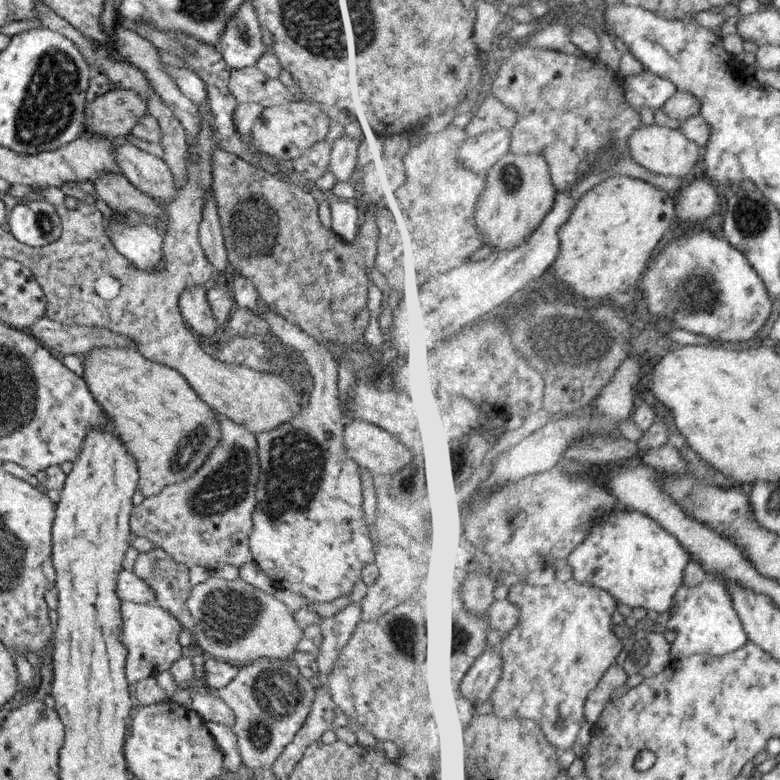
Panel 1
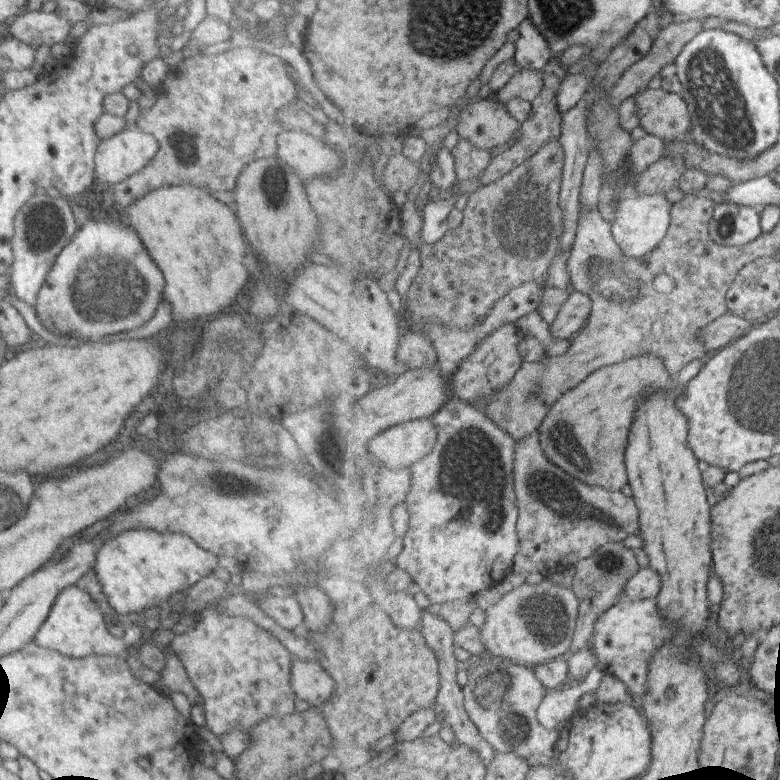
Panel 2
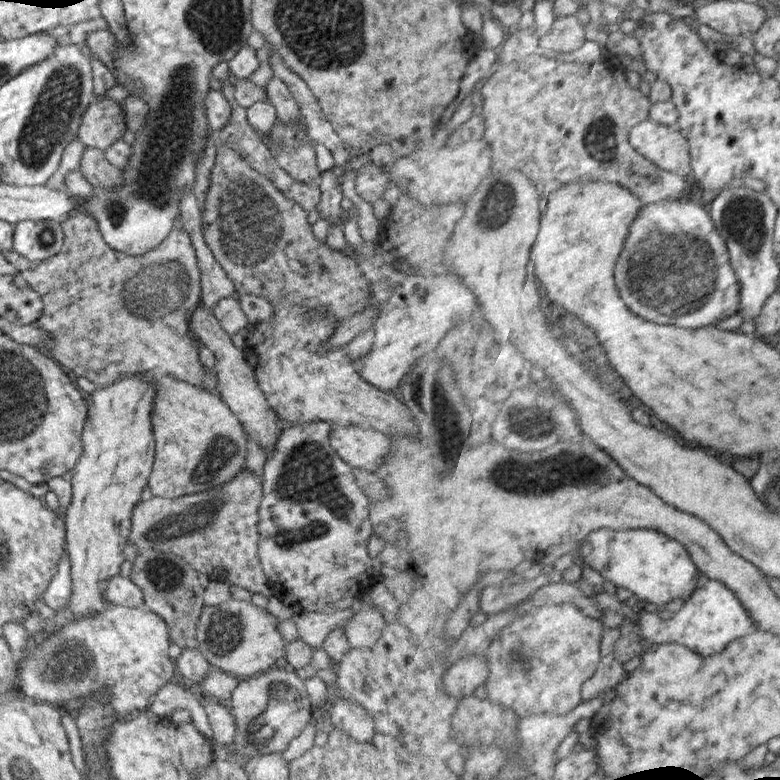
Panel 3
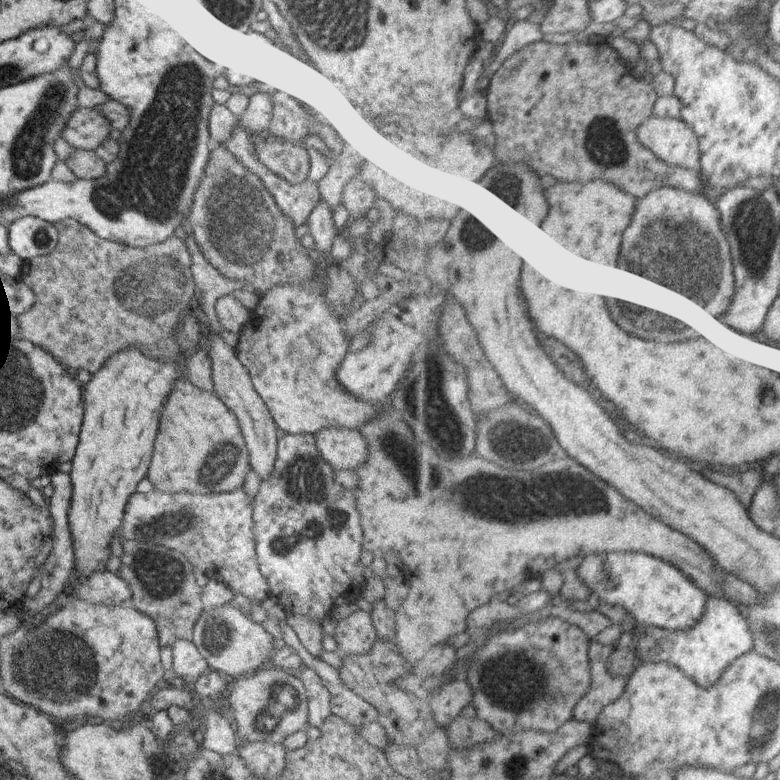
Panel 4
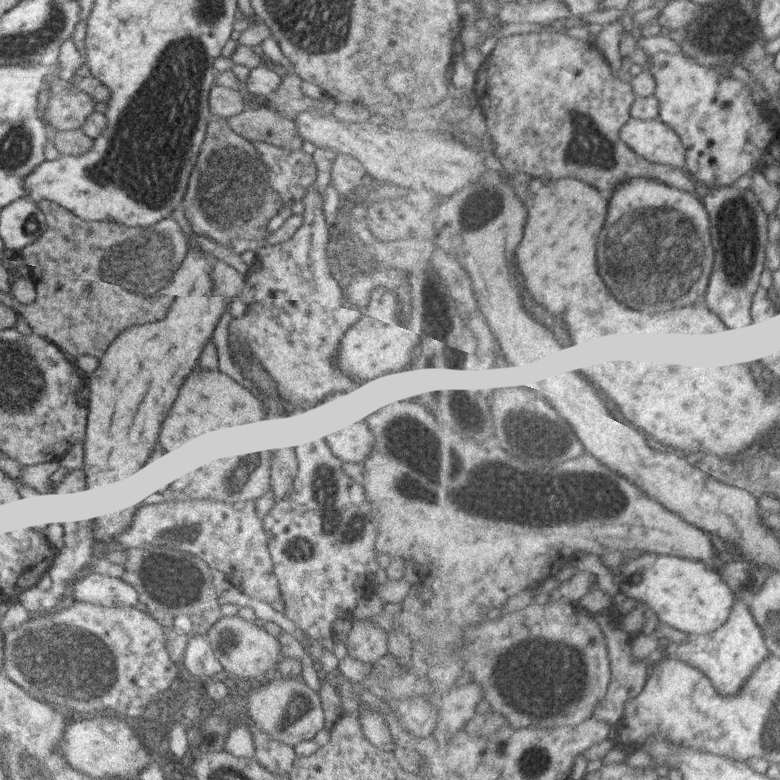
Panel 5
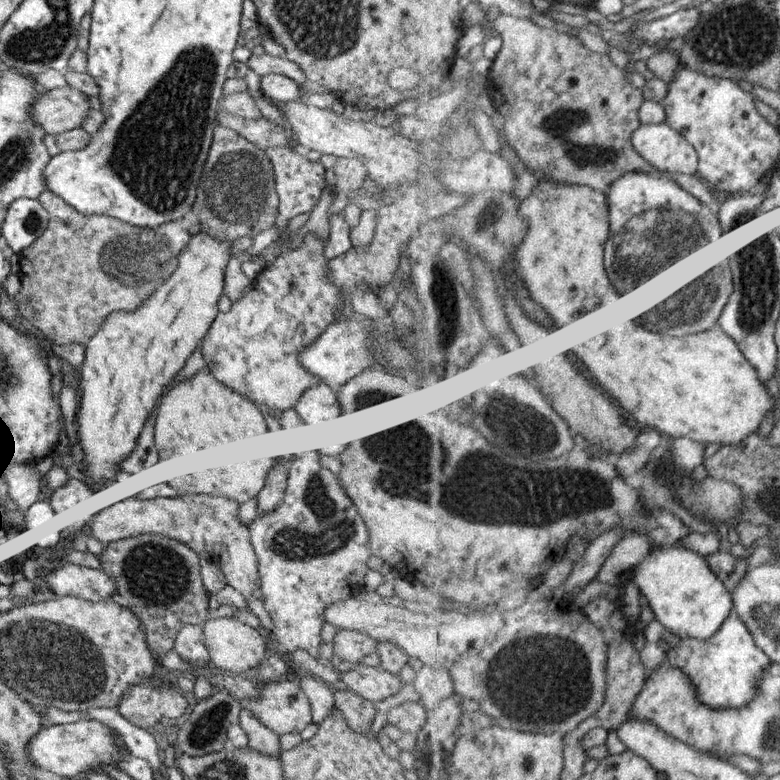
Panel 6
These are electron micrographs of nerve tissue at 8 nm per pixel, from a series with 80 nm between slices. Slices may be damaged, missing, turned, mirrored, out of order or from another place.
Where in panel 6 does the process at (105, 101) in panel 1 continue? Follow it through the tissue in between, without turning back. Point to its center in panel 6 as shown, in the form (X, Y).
(62, 109)

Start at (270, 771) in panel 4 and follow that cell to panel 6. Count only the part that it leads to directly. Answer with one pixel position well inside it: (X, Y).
(262, 741)

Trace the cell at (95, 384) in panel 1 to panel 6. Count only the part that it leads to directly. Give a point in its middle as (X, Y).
(200, 429)

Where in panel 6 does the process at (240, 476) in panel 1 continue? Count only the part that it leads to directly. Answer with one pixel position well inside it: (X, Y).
(211, 525)

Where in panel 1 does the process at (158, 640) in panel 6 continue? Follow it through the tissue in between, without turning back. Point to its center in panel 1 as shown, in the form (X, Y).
(169, 580)

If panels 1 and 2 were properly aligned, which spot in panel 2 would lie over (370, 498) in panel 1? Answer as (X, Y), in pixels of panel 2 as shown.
(397, 496)

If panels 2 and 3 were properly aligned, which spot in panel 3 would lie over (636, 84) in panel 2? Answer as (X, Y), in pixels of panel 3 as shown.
(140, 93)

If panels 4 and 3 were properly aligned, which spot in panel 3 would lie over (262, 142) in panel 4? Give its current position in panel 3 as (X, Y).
(267, 136)

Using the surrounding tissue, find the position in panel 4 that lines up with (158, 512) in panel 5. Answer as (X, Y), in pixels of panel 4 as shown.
(143, 501)

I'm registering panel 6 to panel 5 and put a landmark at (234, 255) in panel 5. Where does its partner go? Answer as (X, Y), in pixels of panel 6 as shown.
(242, 259)

